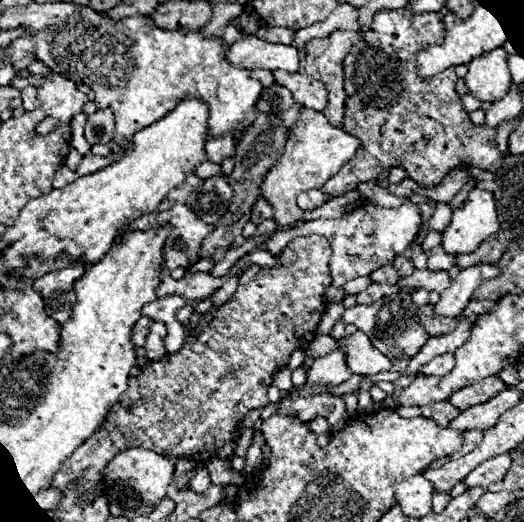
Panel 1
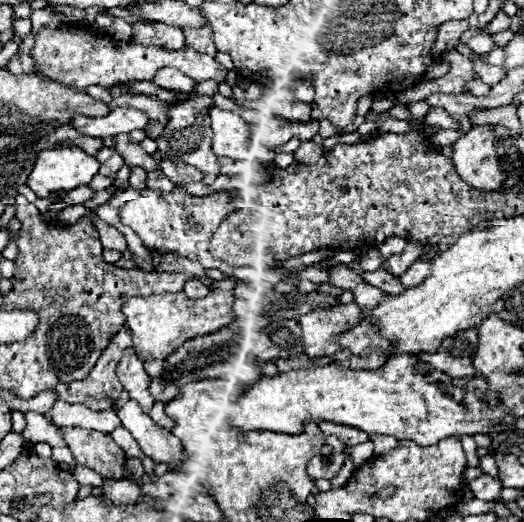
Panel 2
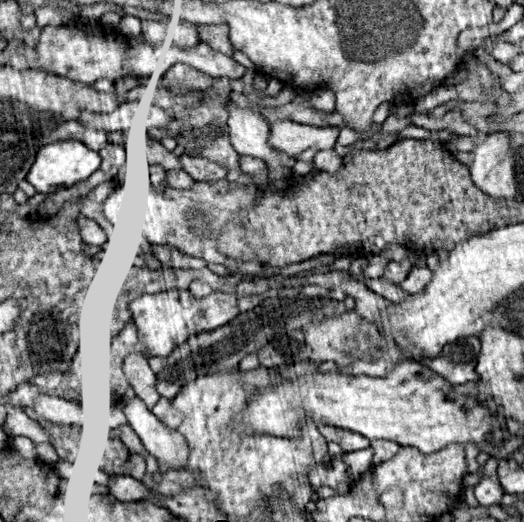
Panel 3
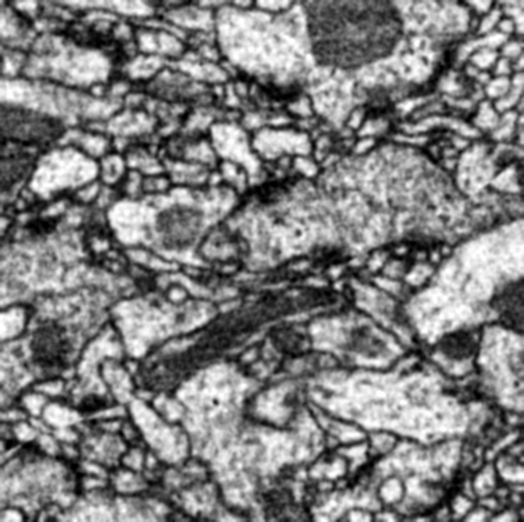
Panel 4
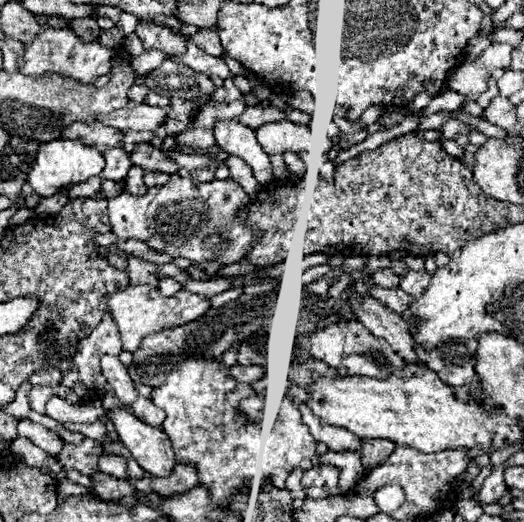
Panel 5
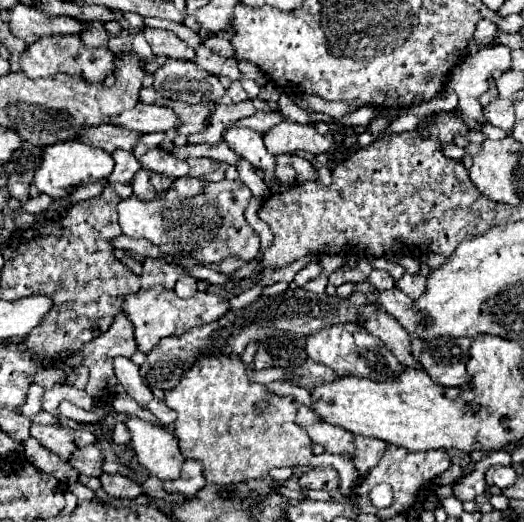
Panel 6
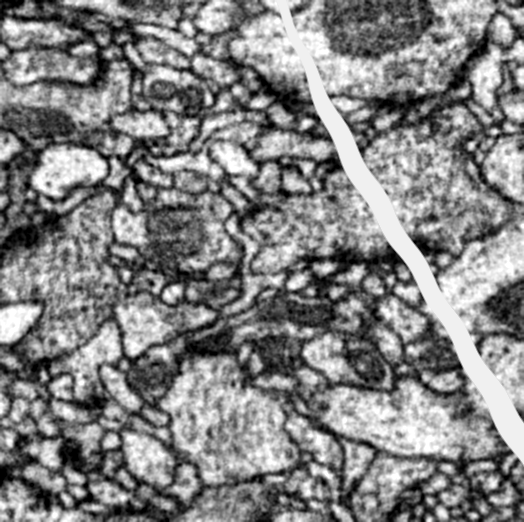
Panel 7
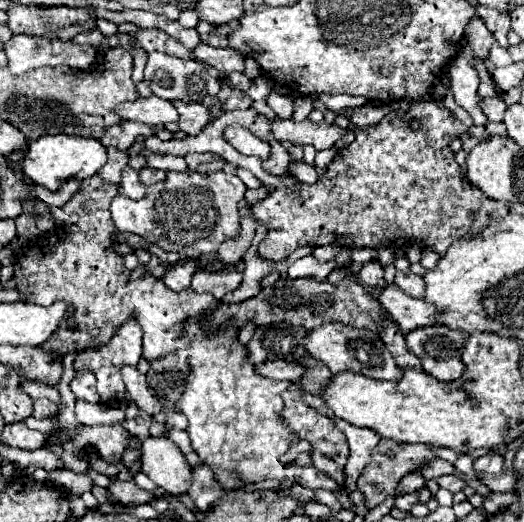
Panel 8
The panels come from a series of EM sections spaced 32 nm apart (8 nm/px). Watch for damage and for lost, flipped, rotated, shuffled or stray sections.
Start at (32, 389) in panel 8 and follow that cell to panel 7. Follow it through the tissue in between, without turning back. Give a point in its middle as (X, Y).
(21, 390)

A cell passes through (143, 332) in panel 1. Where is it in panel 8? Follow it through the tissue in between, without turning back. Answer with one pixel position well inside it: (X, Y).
(411, 284)

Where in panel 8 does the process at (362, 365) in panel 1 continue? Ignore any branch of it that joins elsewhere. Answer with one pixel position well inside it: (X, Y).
(244, 141)

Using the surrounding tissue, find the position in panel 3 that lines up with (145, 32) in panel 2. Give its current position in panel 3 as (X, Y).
(154, 28)

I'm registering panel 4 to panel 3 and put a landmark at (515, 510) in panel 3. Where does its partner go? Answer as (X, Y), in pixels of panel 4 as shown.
(512, 502)

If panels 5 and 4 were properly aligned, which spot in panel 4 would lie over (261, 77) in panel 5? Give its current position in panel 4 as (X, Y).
(261, 84)

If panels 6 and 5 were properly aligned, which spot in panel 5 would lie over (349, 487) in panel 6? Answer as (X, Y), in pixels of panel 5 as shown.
(352, 487)

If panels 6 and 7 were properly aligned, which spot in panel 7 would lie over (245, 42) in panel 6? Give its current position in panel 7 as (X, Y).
(240, 45)

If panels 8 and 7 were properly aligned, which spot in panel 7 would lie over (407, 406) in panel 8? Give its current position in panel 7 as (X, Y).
(405, 420)

